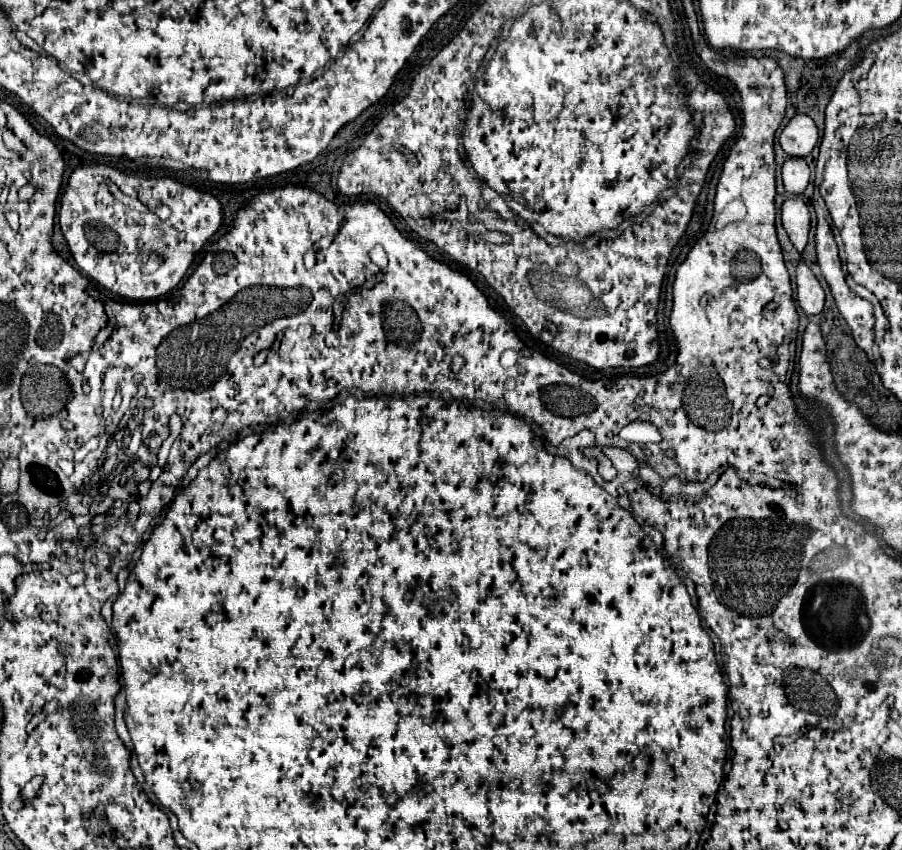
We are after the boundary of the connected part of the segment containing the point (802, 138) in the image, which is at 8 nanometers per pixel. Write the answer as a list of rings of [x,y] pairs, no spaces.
[[[797,114],[781,132],[779,141],[790,157],[806,157],[817,146],[817,126],[807,114]]]

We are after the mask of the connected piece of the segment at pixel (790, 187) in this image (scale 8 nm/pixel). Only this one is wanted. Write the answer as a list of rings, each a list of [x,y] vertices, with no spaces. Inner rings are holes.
[[[789,158],[783,164],[783,184],[785,190],[793,196],[801,194],[809,182],[809,168],[803,158]]]

